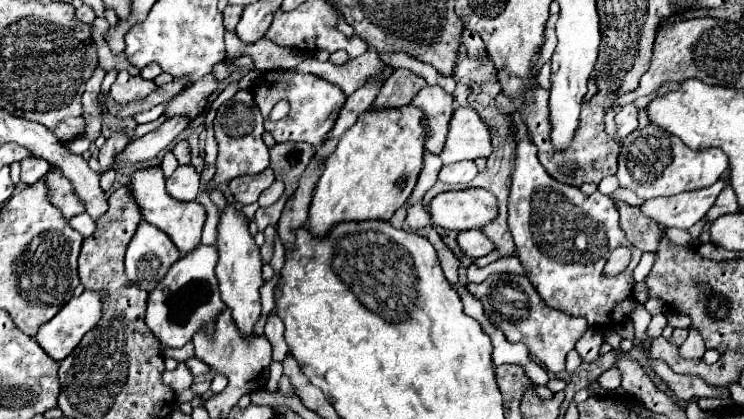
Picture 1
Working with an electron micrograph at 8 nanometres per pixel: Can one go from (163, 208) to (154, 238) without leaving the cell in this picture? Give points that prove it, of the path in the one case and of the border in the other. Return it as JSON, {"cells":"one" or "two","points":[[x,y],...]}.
{"cells":"two","points":[[143,220],[164,231],[174,242],[181,255]]}

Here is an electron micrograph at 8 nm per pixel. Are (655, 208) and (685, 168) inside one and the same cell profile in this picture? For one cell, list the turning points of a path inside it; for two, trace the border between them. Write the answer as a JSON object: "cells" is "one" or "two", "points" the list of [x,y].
{"cells":"two","points":[[644,201],[656,197],[671,197],[678,193],[711,187],[721,176],[728,173]]}

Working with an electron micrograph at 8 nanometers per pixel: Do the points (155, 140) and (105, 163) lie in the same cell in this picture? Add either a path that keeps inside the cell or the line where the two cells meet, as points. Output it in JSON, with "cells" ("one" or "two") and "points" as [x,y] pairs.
{"cells":"two","points":[[111,169],[112,165],[116,162],[116,155],[119,155],[128,146],[130,139]]}

